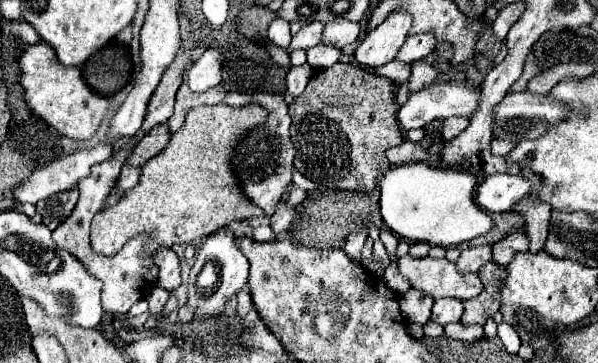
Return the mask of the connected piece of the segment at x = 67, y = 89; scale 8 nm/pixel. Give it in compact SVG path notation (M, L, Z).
M40 42L26 48L26 52L20 58L20 72L22 72L20 82L26 90L26 102L34 114L46 120L62 136L74 140L88 140L94 136L110 108L110 98L94 94L82 80L82 74L76 66L60 64L52 46Z

